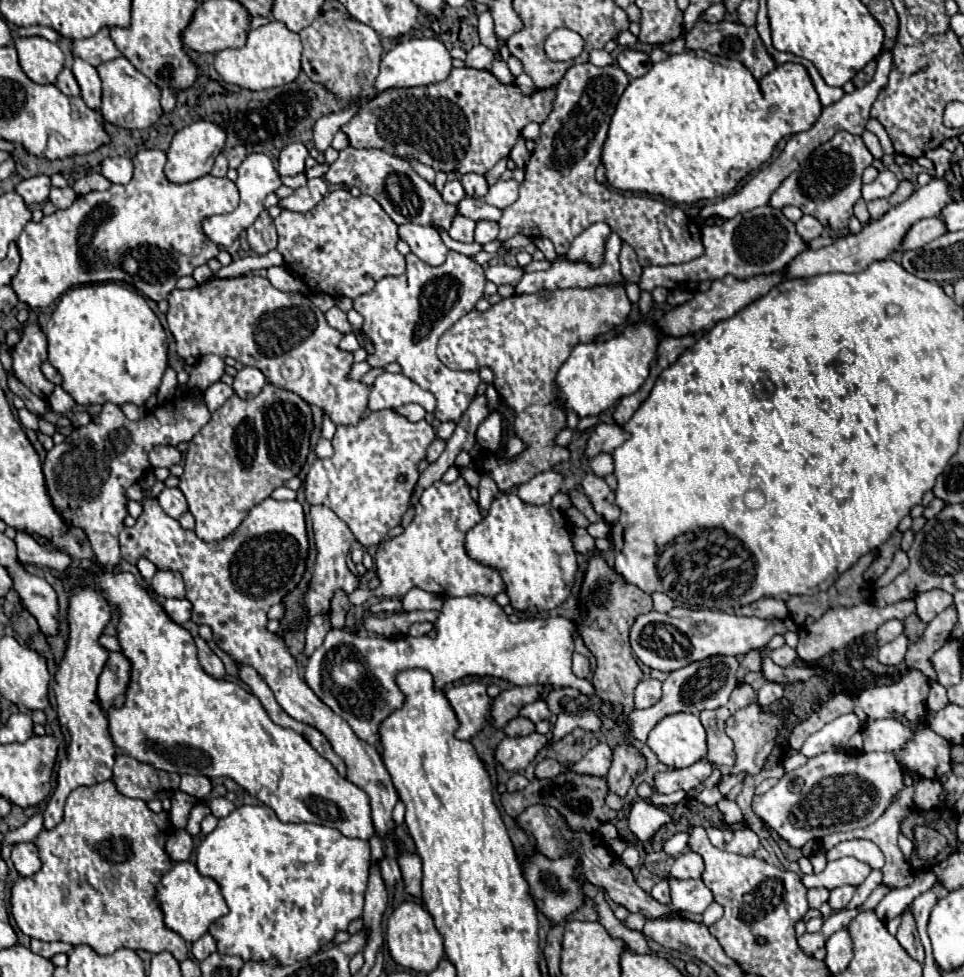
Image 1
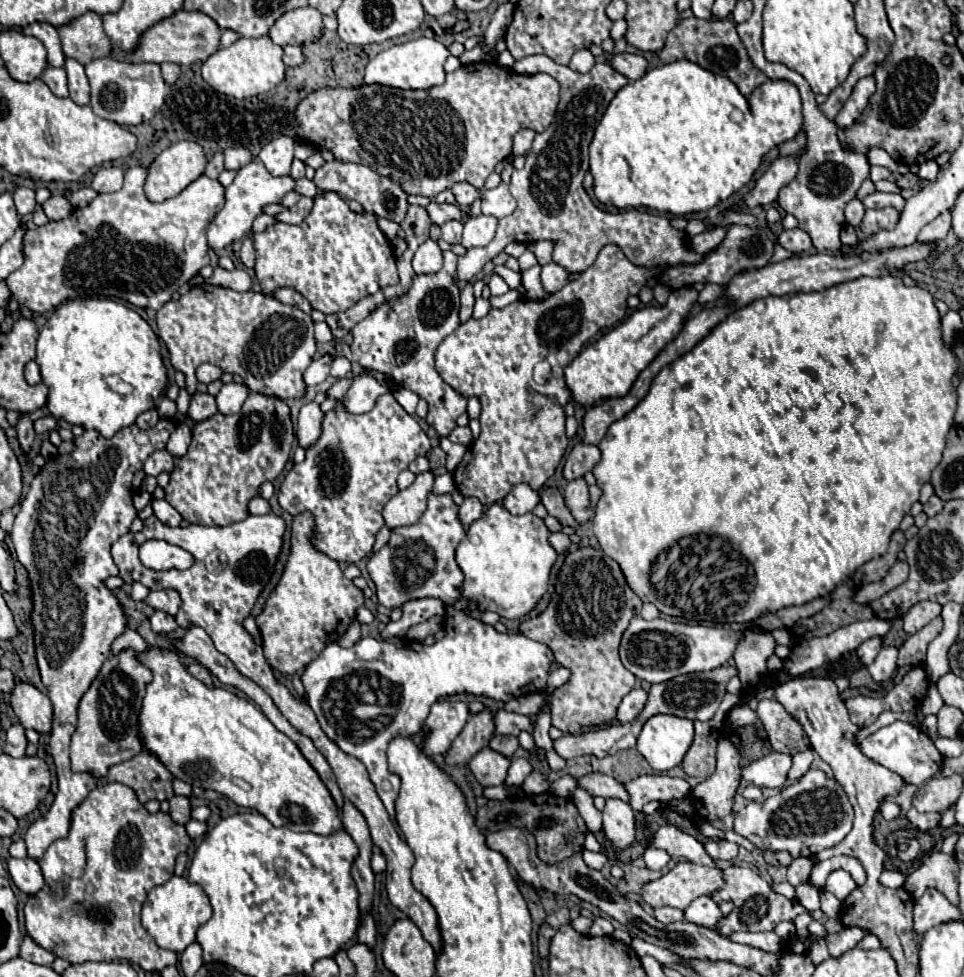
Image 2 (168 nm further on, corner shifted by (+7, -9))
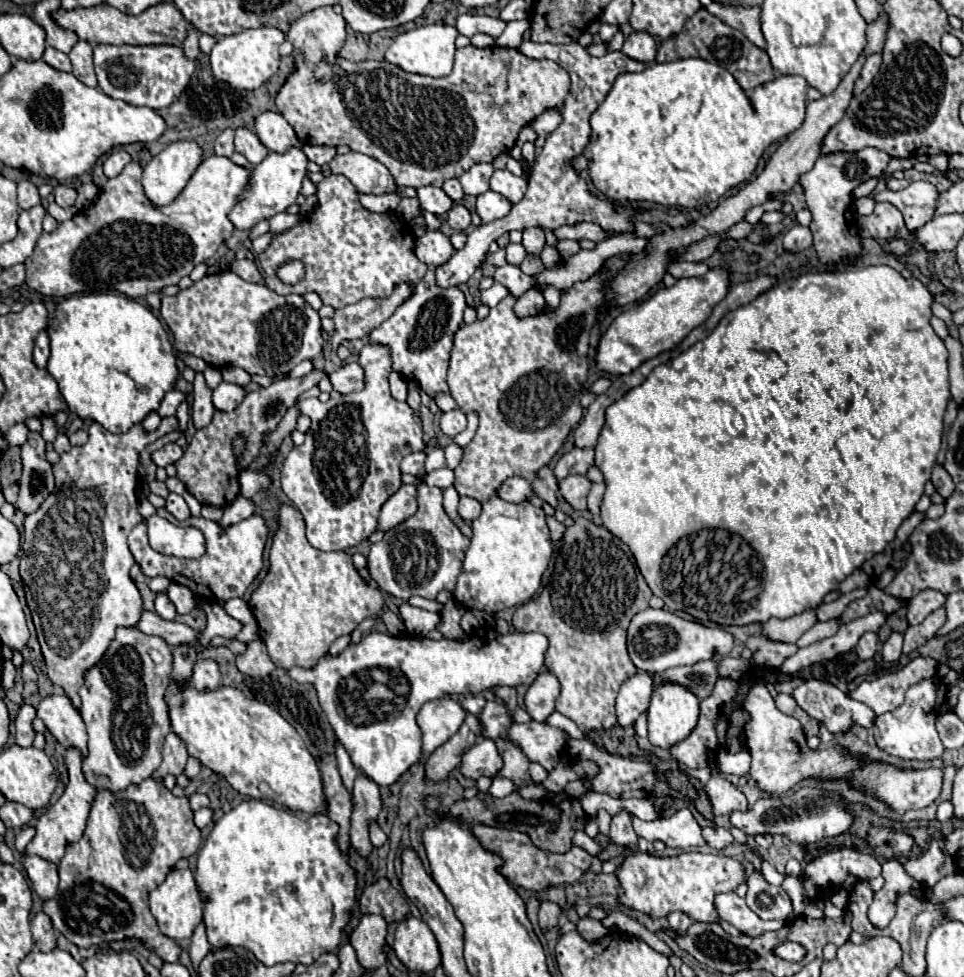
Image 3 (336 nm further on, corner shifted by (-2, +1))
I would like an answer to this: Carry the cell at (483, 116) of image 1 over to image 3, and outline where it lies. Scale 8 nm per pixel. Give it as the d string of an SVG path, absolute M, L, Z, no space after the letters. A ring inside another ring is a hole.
M333 7L313 9L313 11L305 13L301 19L293 21L293 25L291 25L291 29L287 33L287 41L291 41L291 45L295 47L293 49L295 65L293 65L293 71L289 73L289 77L285 79L285 83L281 85L281 89L277 91L275 105L277 105L279 113L285 117L285 121L293 127L295 135L297 135L297 139L301 143L309 143L309 145L333 145L333 147L347 145L347 147L351 147L357 153L365 153L369 157L375 157L379 163L383 163L391 171L397 187L415 187L415 189L423 187L423 185L441 187L443 181L447 181L451 177L461 177L475 163L481 163L481 161L491 163L497 155L509 153L513 149L513 145L515 145L515 141L519 137L519 131L525 125L529 125L545 109L549 109L549 107L561 107L565 95L569 93L569 75L567 75L567 71L561 65L557 65L557 63L553 63L549 59L543 59L543 61L529 59L529 57L521 55L521 51L517 51L517 49L497 47L497 45L485 47L485 49L477 49L473 45L467 45L467 47L455 51L455 67L453 67L453 71L447 77L443 77L443 79L431 79L431 77L423 77L423 75L401 71L401 67L397 67L393 63L387 63L387 61L361 61L361 63L353 63L349 59L343 59L343 57L339 57L339 49L343 47L345 37L347 37L345 19L343 19L343 15L337 15L333 11Z

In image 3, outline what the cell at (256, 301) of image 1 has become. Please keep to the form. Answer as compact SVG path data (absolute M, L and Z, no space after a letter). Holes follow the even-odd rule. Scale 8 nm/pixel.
M221 271L213 275L205 275L201 281L193 283L189 289L179 291L173 297L161 297L160 316L173 331L173 339L177 335L177 343L173 345L179 351L201 357L207 365L215 369L223 367L241 367L249 375L267 375L281 379L285 377L297 363L303 359L317 357L323 349L321 337L321 321L319 313L305 303L301 295L277 295L269 291L265 285L247 283L237 277L233 271Z

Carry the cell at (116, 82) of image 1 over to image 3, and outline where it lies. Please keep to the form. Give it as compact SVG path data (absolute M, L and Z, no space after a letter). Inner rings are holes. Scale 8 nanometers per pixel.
M95 45L93 61L99 87L105 95L121 99L125 103L145 105L153 109L163 109L169 107L173 101L177 101L195 73L195 61L187 59L183 49L175 45Z

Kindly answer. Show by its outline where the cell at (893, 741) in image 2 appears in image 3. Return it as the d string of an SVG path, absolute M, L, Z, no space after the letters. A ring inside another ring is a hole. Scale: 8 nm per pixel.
M937 675L923 679L915 685L911 685L905 693L905 701L901 707L897 707L893 713L883 713L875 719L875 741L877 745L901 759L937 759L943 753L941 739L935 729L935 697L937 697Z

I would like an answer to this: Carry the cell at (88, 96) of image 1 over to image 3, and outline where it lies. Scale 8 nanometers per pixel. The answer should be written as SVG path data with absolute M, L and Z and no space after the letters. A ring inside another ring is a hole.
M77 41L75 47L69 53L69 59L73 63L73 75L81 79L89 87L97 87L97 77L93 71L93 49L85 41Z

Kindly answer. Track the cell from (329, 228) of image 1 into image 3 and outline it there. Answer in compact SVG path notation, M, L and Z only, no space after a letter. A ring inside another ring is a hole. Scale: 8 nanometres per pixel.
M345 175L325 177L317 185L317 199L319 199L319 205L309 215L309 219L303 219L293 229L277 235L271 241L269 249L259 255L259 263L265 271L265 283L271 291L275 291L279 295L289 295L289 293L305 295L309 291L315 291L321 297L323 305L331 305L333 309L341 309L345 305L357 303L357 301L367 299L367 297L373 297L373 299L375 297L389 297L399 283L409 283L415 287L423 279L427 265L415 257L415 233L407 221L403 221L395 213L367 211L359 203L357 189L353 187L353 183ZM289 259L299 259L307 271L305 279L299 281L297 285L285 285L275 275L277 267Z

